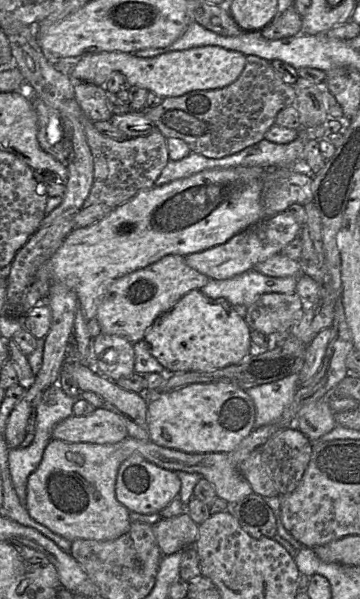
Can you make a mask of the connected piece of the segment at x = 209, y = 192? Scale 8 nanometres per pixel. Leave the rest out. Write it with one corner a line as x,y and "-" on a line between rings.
260,166
253,167
231,167
231,168
214,168
207,169
196,174
193,174
186,178
177,179
166,183
161,186
153,186
147,189
139,191
134,197
125,203
112,209
112,211
101,221
84,228
75,228
68,236
65,238
64,242
60,248
55,252
55,254
49,260
49,271
50,271
50,286
53,282
65,283
69,286
76,294
78,299
78,308
83,310
83,314
87,321
96,318
98,304
105,293
105,288
114,279
122,277
133,271
143,269
167,255
181,255
187,256
196,252
200,252
217,245
224,244
230,238
236,234
242,232
249,226
259,222
263,219
263,203
262,195
267,182
269,170
272,168
264,168

